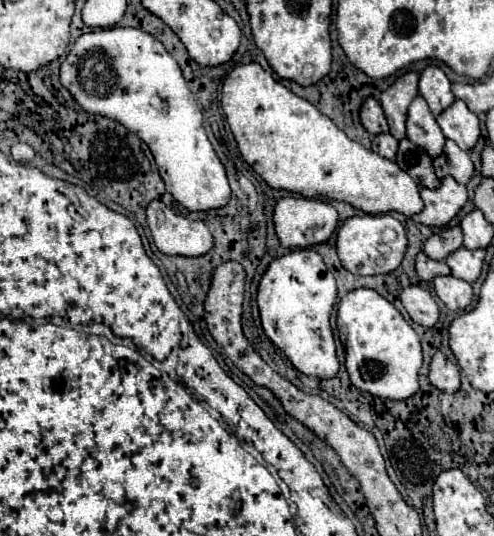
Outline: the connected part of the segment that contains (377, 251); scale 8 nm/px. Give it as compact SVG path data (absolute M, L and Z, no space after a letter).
M356 215L344 221L344 225L338 229L336 247L344 269L354 275L378 275L390 273L402 263L408 239L404 225L390 215Z

